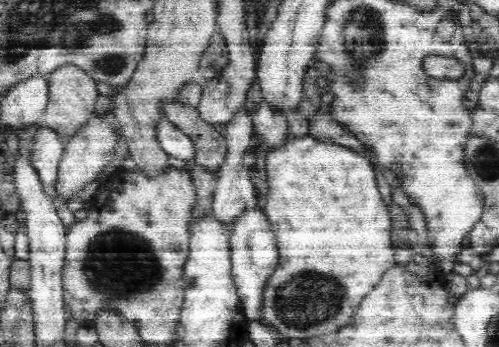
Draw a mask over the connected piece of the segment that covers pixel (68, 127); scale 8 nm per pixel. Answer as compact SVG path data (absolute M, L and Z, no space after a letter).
M65 65L47 76L48 103L42 113L40 123L56 129L58 133L67 137L74 136L92 118L96 117L95 105L100 96L96 87L96 82L81 69L74 65Z

